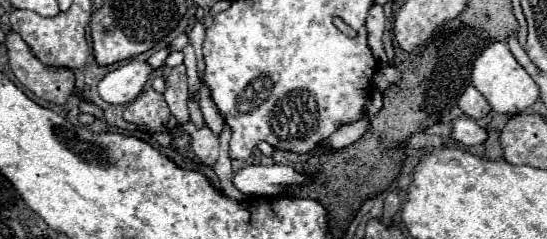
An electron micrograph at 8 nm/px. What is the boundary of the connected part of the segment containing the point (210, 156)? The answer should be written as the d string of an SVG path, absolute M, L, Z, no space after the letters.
M193 122L185 124L183 130L193 138L193 152L207 164L213 166L217 162L217 154L219 154L219 138L205 126L201 130L197 130L193 126Z

